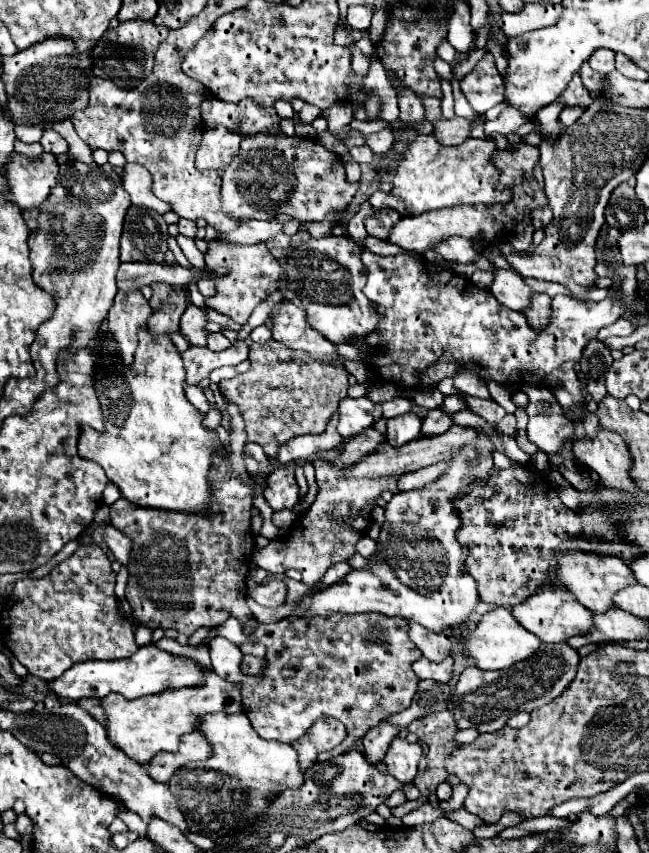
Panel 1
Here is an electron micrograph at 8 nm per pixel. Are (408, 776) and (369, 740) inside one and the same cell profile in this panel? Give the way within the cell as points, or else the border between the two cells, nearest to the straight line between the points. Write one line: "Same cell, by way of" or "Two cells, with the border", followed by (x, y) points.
Two cells, with the border (382, 761), (386, 756), (386, 753), (388, 752), (388, 749), (390, 748), (392, 741), (394, 740), (394, 738), (396, 738), (396, 736), (399, 735)

